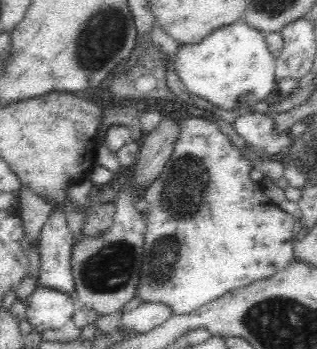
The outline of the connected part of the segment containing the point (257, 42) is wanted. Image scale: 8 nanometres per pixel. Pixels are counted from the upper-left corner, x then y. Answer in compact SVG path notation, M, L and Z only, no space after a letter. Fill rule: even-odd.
M244 20L221 26L200 43L180 45L174 60L177 74L191 94L225 110L241 110L243 106L261 102L273 92L276 77L276 59L264 35Z

